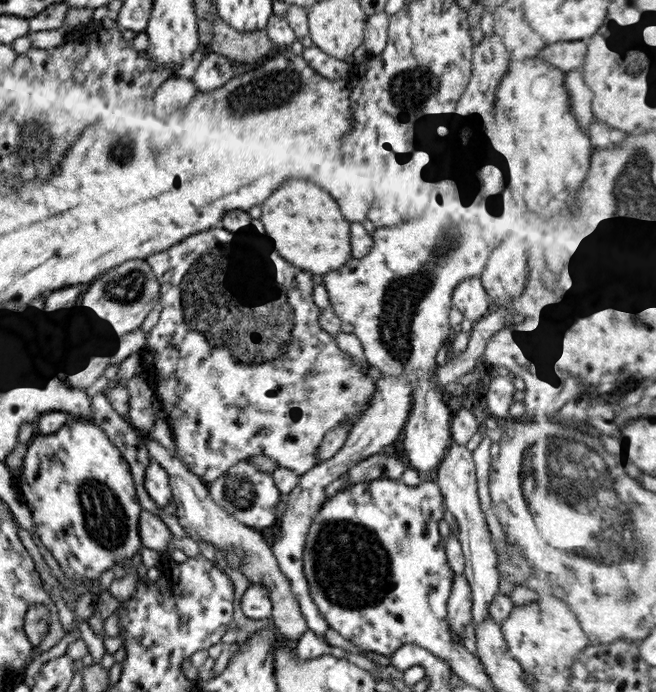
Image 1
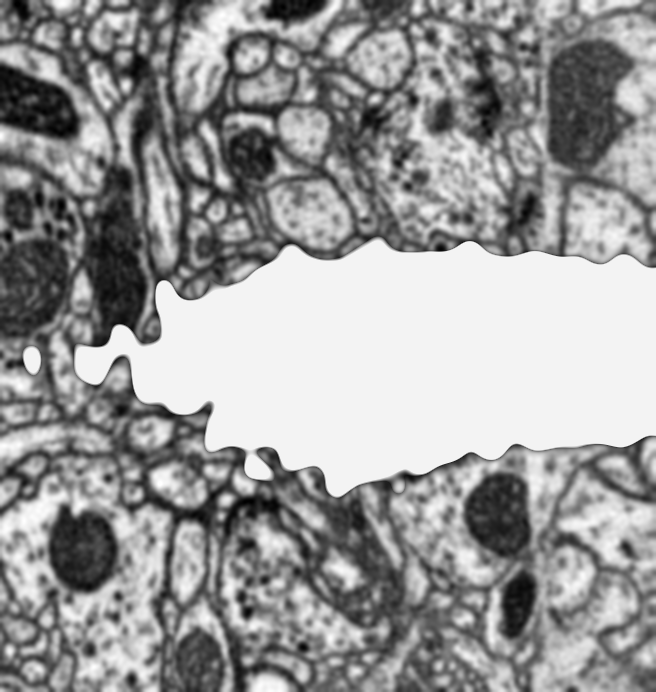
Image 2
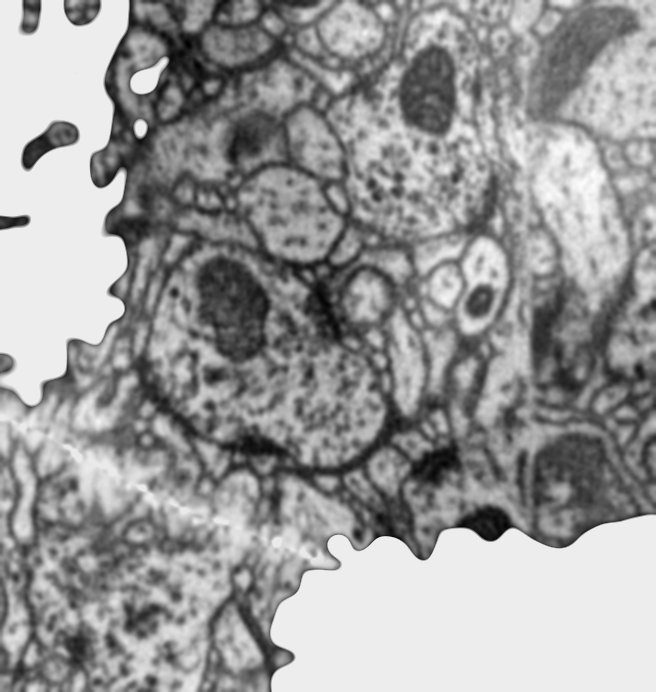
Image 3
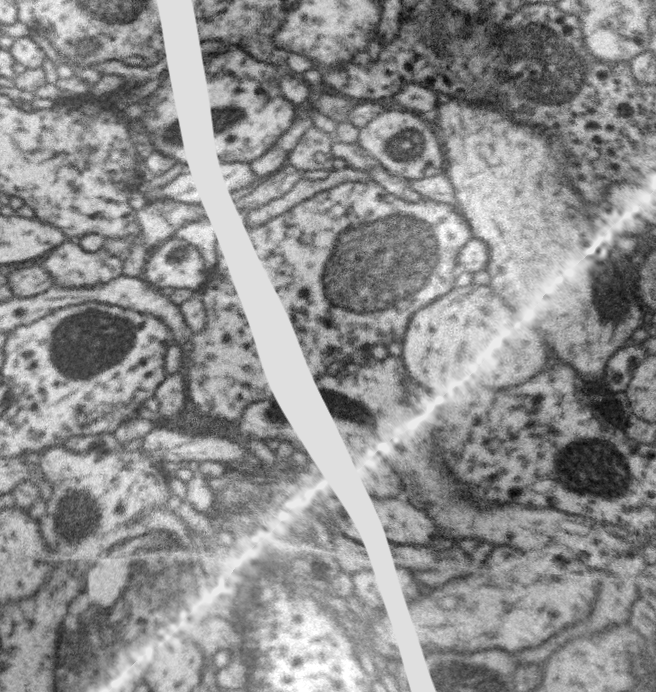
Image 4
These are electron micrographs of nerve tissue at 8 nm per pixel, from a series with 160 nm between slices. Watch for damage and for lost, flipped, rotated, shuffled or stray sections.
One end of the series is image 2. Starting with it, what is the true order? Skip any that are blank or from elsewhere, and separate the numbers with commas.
2, 3, 4, 1

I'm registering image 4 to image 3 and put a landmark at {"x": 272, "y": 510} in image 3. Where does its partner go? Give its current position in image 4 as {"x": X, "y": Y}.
{"x": 154, "y": 292}

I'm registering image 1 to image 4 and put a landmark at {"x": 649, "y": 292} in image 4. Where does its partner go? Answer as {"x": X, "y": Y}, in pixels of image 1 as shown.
{"x": 261, "y": 61}

